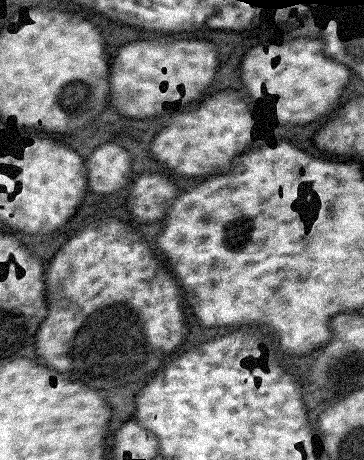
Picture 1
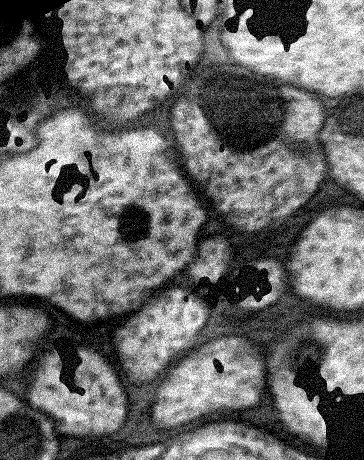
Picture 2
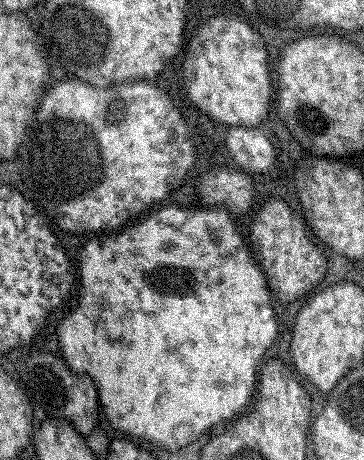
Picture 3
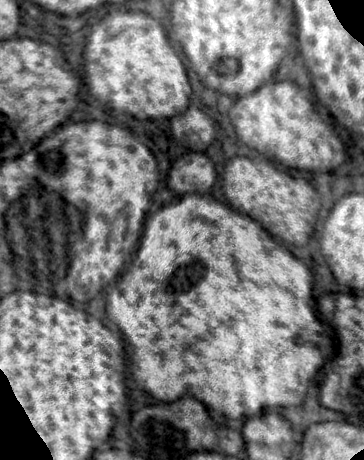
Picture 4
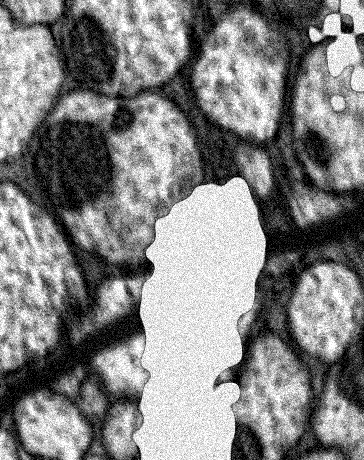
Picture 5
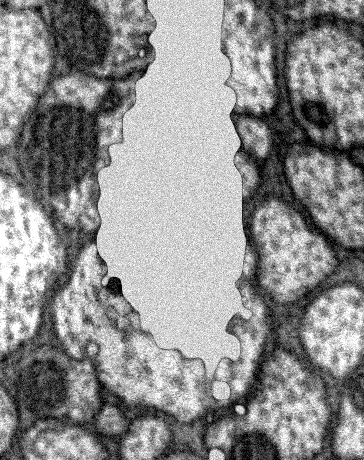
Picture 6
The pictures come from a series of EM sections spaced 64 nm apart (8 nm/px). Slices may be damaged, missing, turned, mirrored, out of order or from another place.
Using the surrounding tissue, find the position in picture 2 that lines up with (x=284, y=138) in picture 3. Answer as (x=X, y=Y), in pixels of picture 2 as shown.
(x=282, y=324)

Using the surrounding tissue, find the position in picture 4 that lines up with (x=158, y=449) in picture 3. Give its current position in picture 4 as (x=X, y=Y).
(x=284, y=414)

